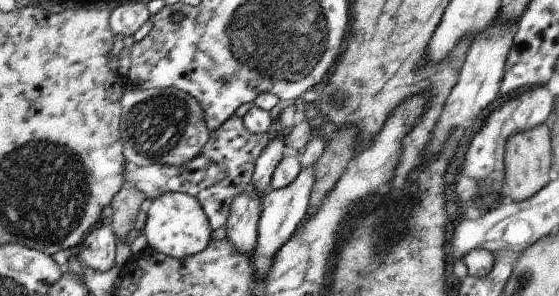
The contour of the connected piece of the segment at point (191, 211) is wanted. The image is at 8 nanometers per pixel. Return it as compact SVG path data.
M168 193L146 202L146 224L143 235L148 239L148 249L173 257L184 259L205 250L214 238L208 218L195 197L187 193Z

